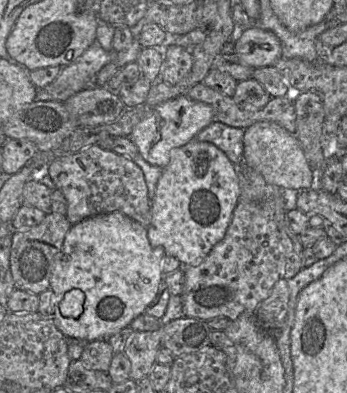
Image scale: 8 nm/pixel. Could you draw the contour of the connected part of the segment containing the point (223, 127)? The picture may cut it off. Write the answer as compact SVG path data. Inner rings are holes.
M214 121L198 132L194 139L214 144L233 164L240 164L243 161L244 130Z

